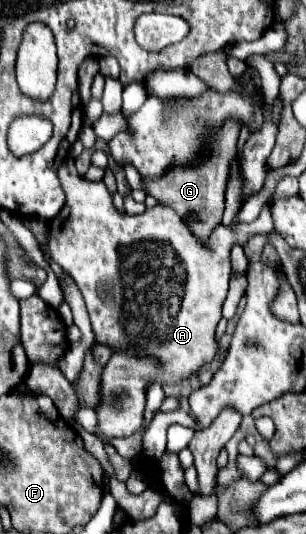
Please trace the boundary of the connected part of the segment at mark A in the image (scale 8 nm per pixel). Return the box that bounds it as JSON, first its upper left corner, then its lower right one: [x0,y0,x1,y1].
[48,160,274,438]

